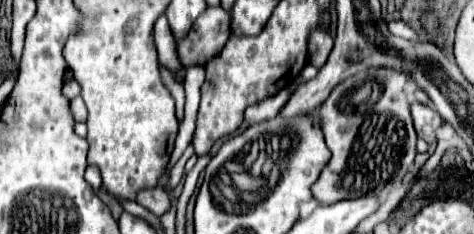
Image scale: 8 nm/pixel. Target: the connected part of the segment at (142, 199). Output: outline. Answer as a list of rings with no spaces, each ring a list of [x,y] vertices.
[[[156,186],[156,188],[150,188],[150,190],[142,190],[136,198],[138,204],[142,204],[146,210],[150,210],[154,216],[162,216],[170,210],[170,196],[164,188]]]

